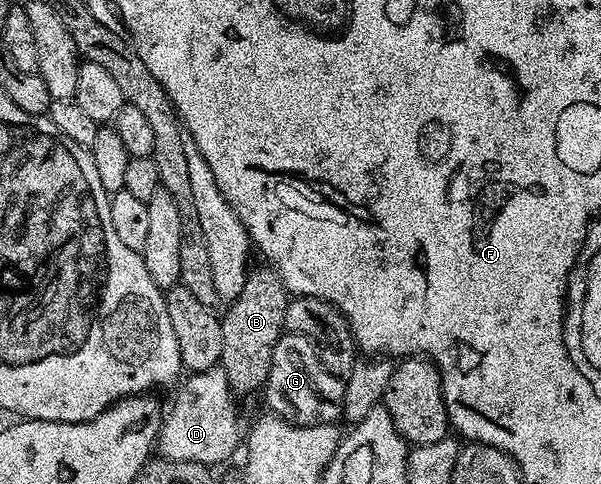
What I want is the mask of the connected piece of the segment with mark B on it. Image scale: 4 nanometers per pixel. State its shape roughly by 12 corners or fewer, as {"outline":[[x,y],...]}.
{"outline":[[255,265],[221,315],[220,369],[238,396],[265,387],[287,288]]}

